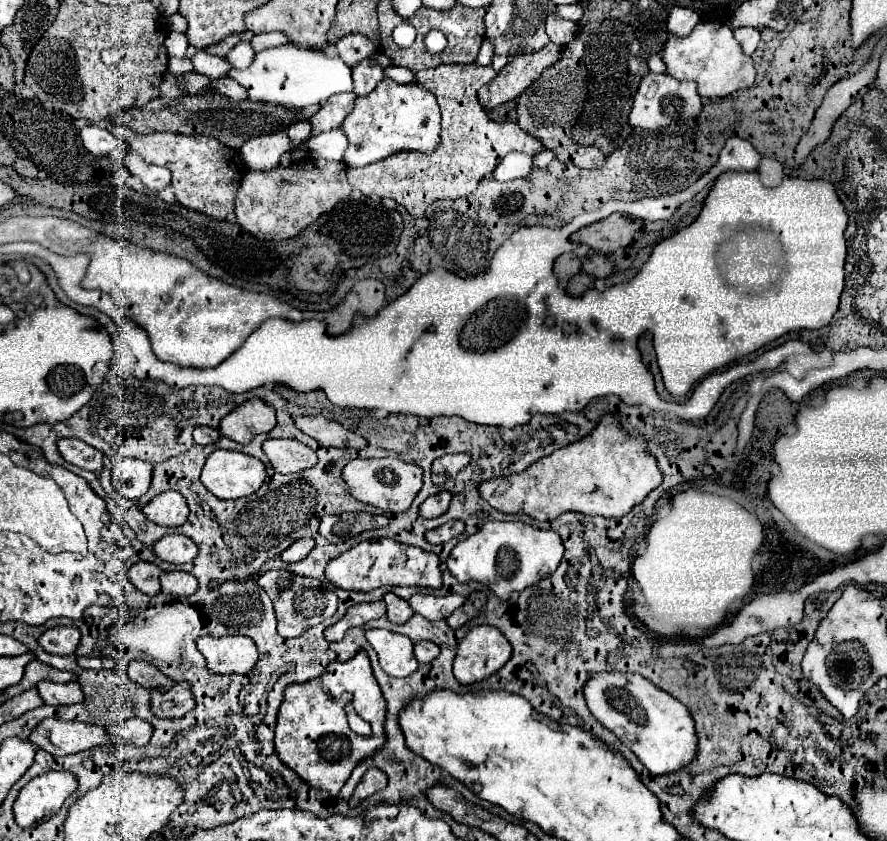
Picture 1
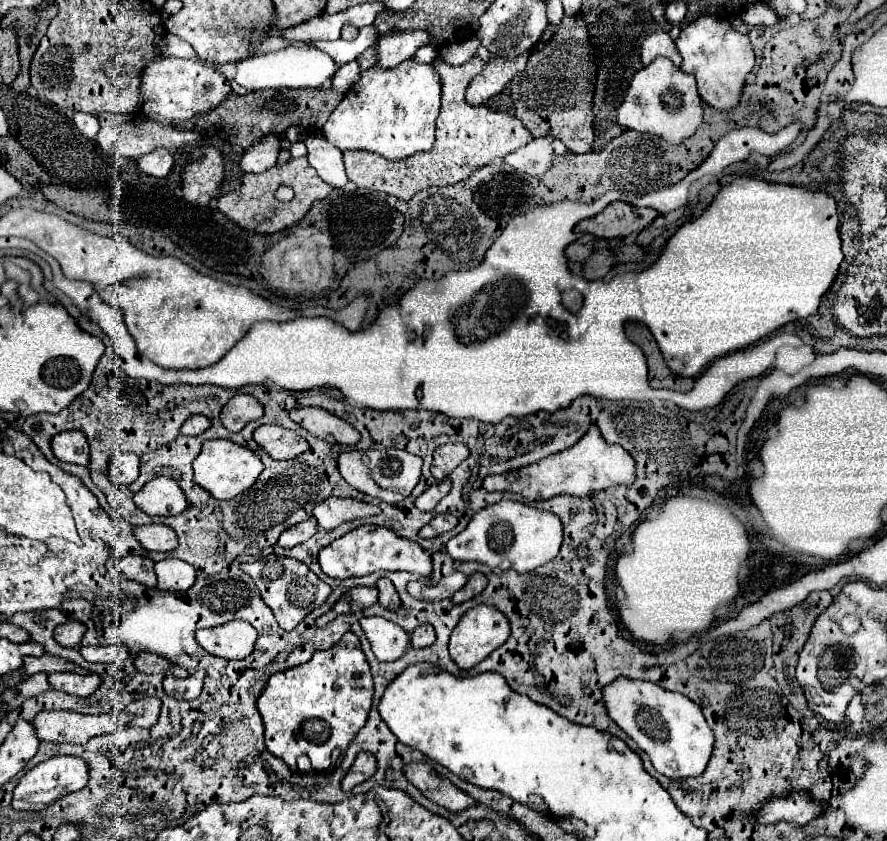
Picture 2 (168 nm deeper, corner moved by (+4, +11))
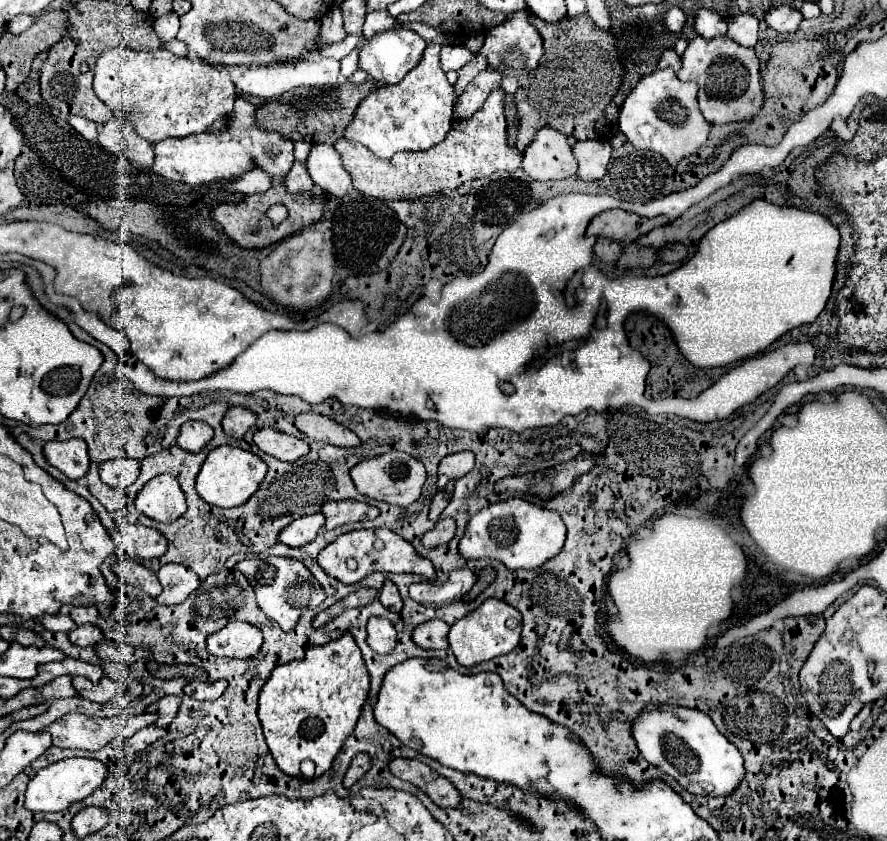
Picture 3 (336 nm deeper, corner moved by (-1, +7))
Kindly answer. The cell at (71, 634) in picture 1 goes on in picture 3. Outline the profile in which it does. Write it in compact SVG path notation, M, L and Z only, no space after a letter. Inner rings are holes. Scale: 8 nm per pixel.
M83 624L83 626L77 626L75 630L69 632L69 640L75 646L95 646L103 640L103 634L99 628L95 628L91 624Z

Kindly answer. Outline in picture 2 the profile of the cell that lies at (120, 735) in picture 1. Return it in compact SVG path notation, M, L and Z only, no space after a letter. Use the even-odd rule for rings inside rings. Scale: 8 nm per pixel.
M142 698L138 702L132 702L126 710L136 714L136 720L130 726L140 726L140 728L150 728L156 724L158 714L160 714L162 700L158 698Z

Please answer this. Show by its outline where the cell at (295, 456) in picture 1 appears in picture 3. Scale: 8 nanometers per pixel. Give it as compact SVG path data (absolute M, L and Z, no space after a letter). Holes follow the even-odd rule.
M257 430L253 436L255 444L261 452L271 454L273 458L281 462L295 462L297 458L305 456L309 452L309 444L305 440L299 440L295 436L277 432L277 430Z

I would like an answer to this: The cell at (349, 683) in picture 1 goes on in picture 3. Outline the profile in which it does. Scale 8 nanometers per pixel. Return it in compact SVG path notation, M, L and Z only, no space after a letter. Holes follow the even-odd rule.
M343 634L341 638L325 646L311 648L303 660L293 660L285 666L277 666L259 694L259 720L263 726L267 746L277 766L289 776L301 776L301 760L313 760L317 764L317 776L327 772L333 766L333 760L339 754L343 742L355 730L363 704L367 702L367 694L369 672L361 656L361 650L351 634Z

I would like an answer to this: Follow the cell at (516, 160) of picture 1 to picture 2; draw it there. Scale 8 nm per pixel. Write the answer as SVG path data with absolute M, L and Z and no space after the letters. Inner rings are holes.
M534 138L526 146L504 158L506 164L516 168L518 172L526 172L530 176L542 176L552 168L554 148L552 138Z

